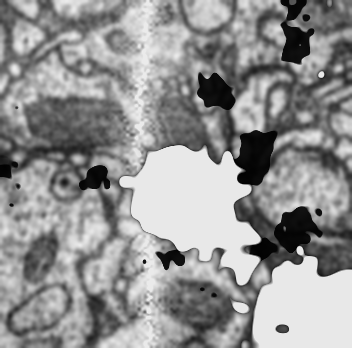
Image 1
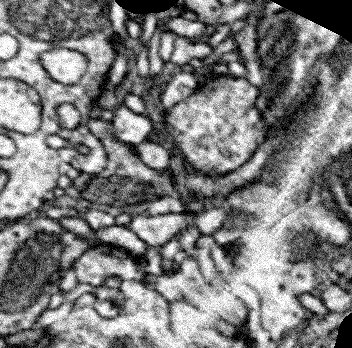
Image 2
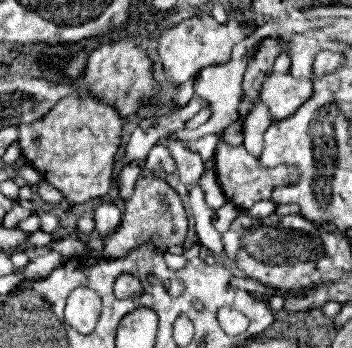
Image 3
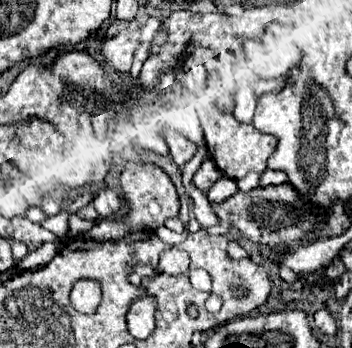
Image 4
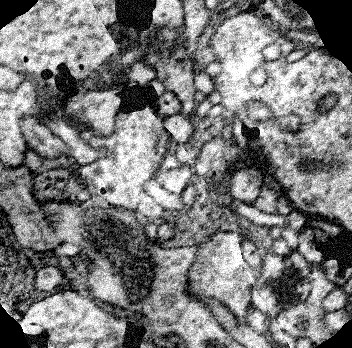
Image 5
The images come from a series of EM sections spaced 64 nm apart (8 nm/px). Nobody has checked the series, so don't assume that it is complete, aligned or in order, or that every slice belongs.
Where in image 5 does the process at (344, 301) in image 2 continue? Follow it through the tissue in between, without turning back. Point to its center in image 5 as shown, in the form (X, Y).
(48, 277)

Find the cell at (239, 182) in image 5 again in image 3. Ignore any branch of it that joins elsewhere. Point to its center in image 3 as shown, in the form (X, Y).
(108, 217)

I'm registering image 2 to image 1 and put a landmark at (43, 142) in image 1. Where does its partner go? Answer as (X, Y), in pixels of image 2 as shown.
(33, 310)

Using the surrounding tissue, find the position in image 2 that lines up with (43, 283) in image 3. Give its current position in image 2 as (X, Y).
(101, 40)

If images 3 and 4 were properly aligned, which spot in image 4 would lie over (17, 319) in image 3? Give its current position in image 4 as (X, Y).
(23, 309)

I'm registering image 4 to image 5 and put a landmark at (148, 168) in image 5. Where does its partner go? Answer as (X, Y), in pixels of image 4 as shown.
(210, 136)

